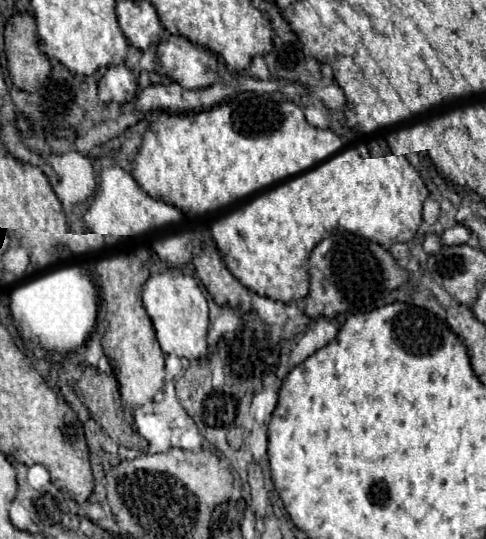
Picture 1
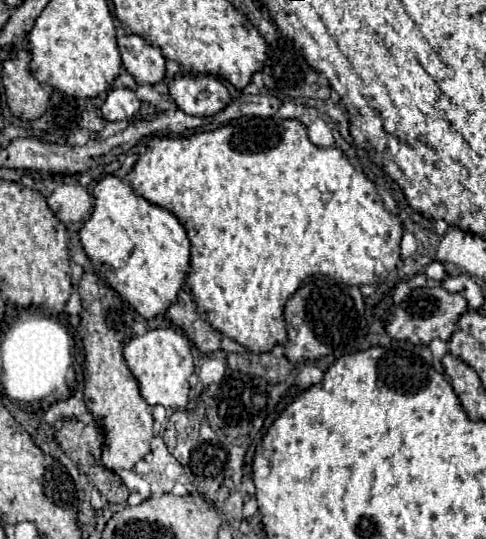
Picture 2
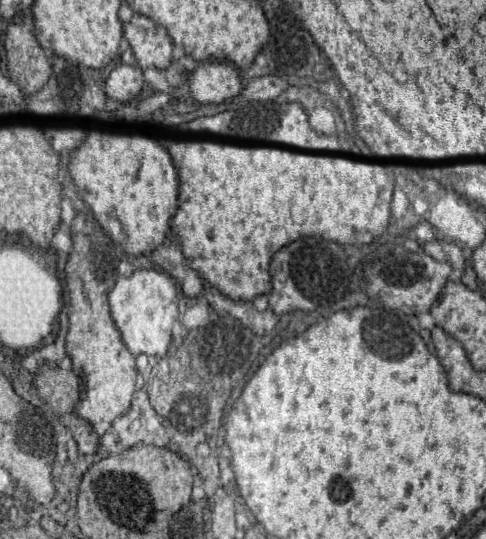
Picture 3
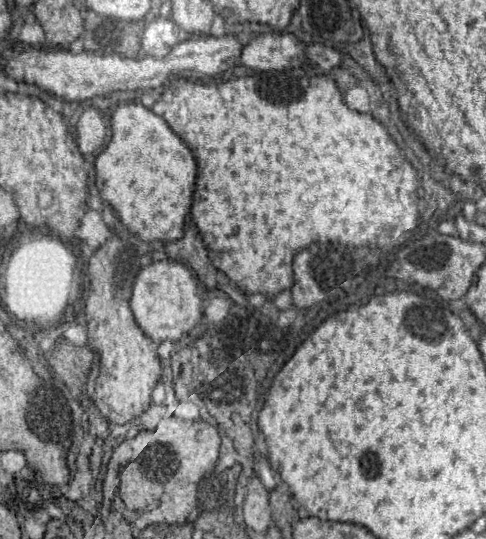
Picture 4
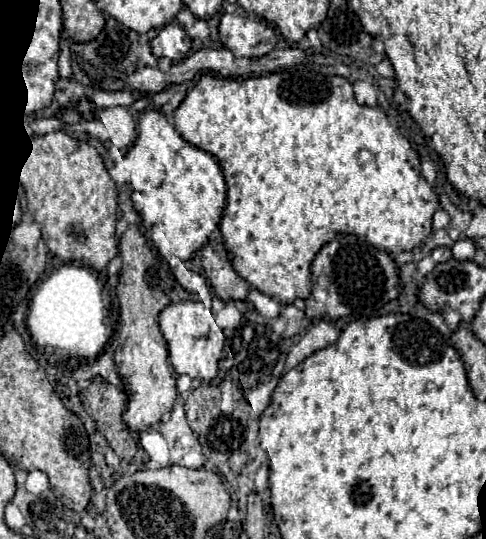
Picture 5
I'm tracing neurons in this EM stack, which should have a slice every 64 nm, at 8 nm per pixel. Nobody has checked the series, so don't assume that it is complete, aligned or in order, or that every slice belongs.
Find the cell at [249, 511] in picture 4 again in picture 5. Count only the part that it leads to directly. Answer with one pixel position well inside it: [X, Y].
[256, 521]

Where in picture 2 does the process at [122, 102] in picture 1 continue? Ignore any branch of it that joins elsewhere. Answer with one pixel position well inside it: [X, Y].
[121, 105]

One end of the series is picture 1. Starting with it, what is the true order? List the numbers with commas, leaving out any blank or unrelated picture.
1, 5, 2, 3, 4

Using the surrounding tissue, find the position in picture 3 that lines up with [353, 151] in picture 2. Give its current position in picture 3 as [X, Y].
[352, 141]

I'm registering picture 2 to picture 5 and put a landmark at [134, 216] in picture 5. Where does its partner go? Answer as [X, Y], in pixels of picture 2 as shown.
[89, 256]

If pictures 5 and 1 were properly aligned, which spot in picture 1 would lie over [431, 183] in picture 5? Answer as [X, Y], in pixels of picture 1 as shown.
[415, 168]

